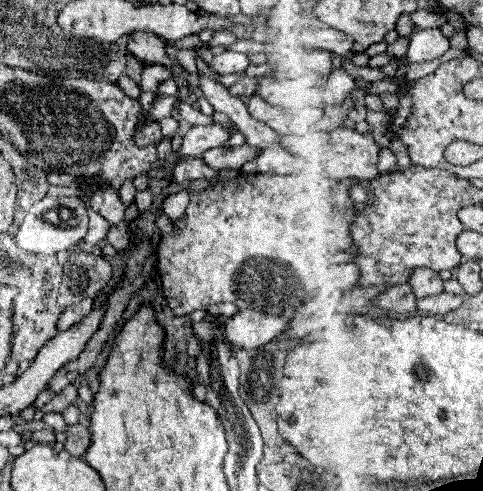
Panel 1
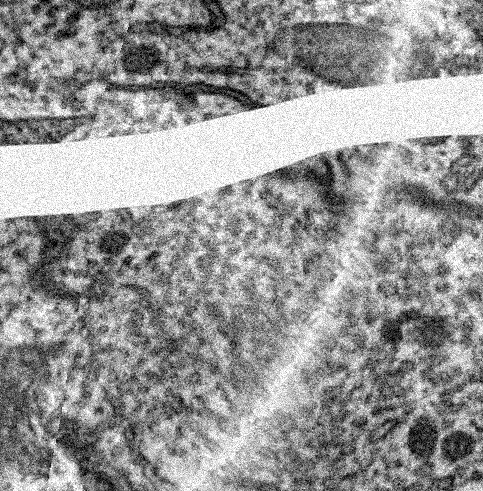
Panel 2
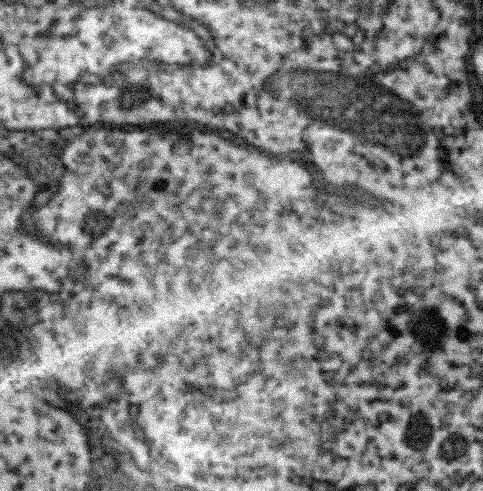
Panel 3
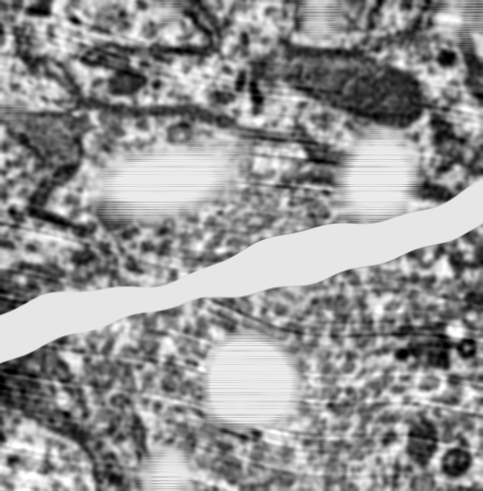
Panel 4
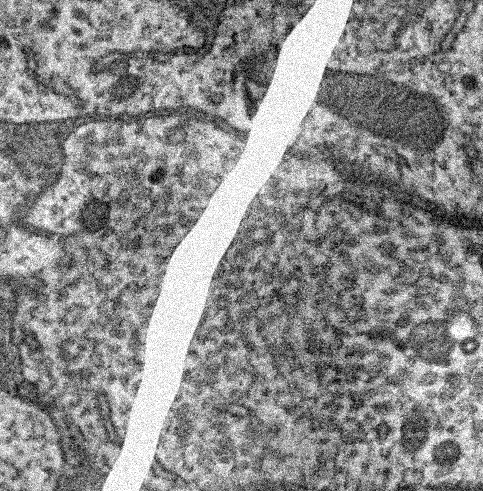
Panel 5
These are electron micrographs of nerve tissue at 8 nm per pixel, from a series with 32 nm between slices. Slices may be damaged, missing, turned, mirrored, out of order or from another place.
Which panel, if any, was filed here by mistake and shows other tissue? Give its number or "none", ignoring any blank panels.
1

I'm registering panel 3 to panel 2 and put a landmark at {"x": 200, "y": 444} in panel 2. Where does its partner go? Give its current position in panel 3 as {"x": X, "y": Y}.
{"x": 203, "y": 420}

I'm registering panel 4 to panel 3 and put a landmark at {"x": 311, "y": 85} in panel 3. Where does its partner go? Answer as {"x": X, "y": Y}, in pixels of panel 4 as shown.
{"x": 306, "y": 63}

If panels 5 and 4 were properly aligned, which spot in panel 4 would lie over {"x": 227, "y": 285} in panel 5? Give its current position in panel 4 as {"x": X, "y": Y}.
{"x": 231, "y": 303}

